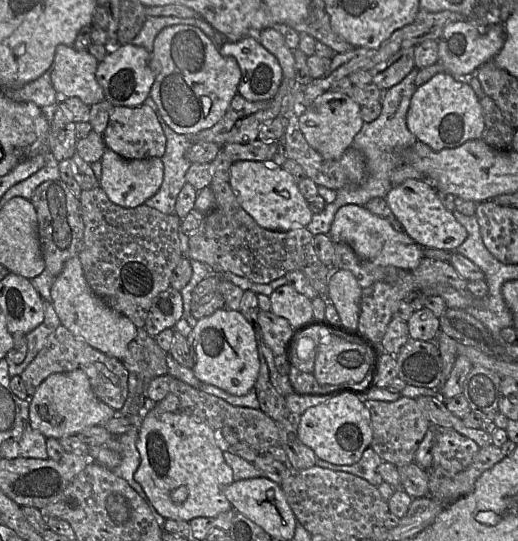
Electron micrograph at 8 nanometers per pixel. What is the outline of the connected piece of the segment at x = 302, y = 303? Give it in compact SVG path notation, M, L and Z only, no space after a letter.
M285 284L269 296L271 310L285 318L292 327L303 324L314 317L312 301L299 293L292 285Z

